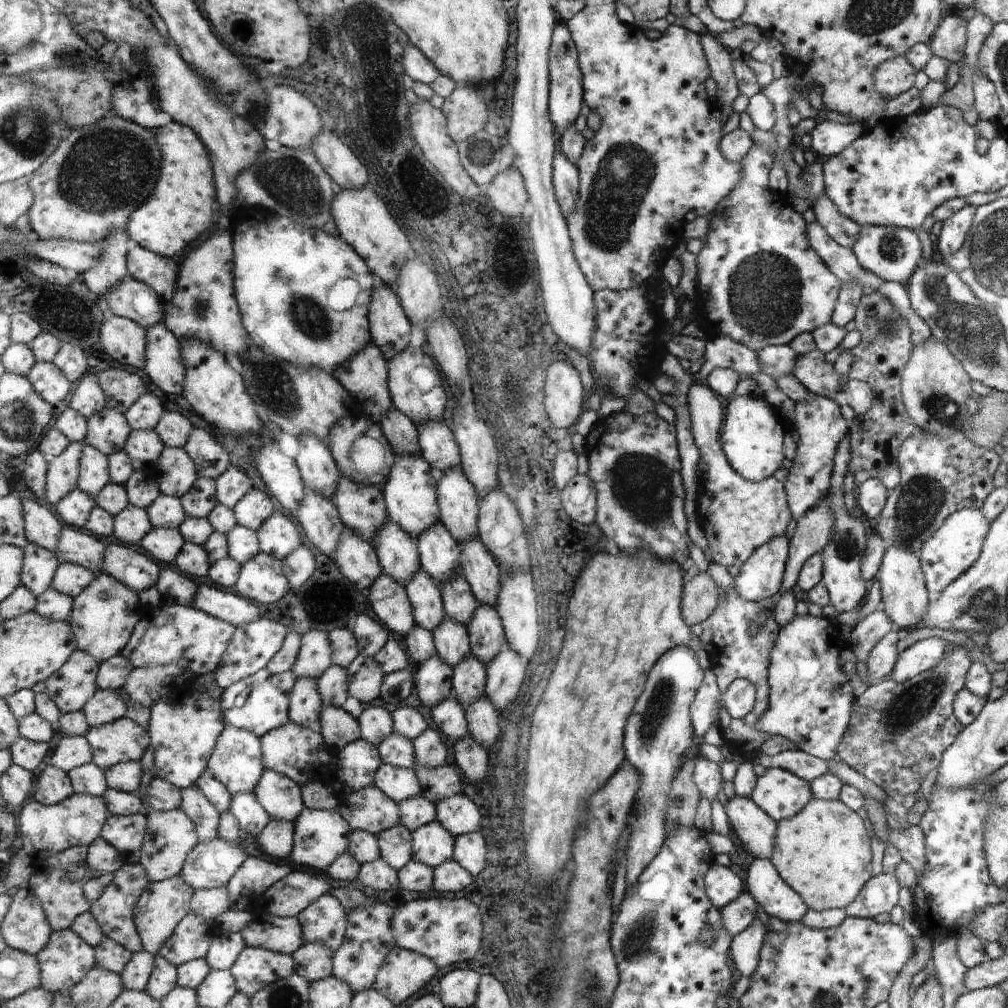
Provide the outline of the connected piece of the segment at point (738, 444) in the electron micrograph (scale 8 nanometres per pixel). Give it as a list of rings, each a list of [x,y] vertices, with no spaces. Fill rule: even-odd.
[[[737,396],[726,401],[726,420],[722,427],[722,446],[730,466],[752,482],[760,482],[772,476],[782,464],[782,438],[784,428],[778,424],[772,408],[764,400],[752,400],[750,396]]]

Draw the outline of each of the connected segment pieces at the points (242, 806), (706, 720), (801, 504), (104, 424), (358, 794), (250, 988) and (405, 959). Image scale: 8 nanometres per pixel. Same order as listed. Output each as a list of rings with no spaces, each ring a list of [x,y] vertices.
[[[253,792],[235,794],[230,812],[236,814],[240,830],[256,838],[272,820]]]
[[[710,668],[704,671],[705,676],[690,709],[694,732],[699,738],[705,736],[708,726],[718,718],[718,706],[720,706],[720,692],[718,692],[718,684],[716,684],[717,674],[714,674]]]
[[[808,396],[802,402],[795,402],[792,427],[797,431],[797,442],[794,464],[788,471],[785,490],[788,504],[793,511],[794,520],[798,522],[808,510],[812,510],[822,498],[826,498],[831,487],[836,448],[842,438],[849,434],[849,423],[841,413],[838,401],[821,396]]]
[[[107,406],[89,418],[88,438],[85,442],[111,455],[126,449],[132,434],[133,426],[127,413]]]
[[[372,785],[352,792],[338,812],[349,822],[350,830],[380,834],[400,823],[399,804]]]
[[[258,946],[242,950],[238,962],[232,968],[232,974],[237,978],[238,992],[251,999],[264,986],[292,976],[295,969],[292,955]]]
[[[394,947],[386,954],[372,988],[385,994],[390,1002],[398,1006],[426,986],[438,969],[427,956]]]

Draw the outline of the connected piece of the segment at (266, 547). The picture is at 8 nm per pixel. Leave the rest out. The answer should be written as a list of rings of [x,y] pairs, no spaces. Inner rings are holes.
[[[276,510],[257,530],[261,552],[277,559],[286,558],[300,543],[300,530],[284,512]]]

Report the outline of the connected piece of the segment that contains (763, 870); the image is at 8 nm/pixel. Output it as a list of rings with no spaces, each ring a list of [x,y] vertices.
[[[753,859],[746,867],[744,880],[747,892],[769,916],[787,924],[798,922],[805,916],[806,903],[782,880],[771,861]]]

